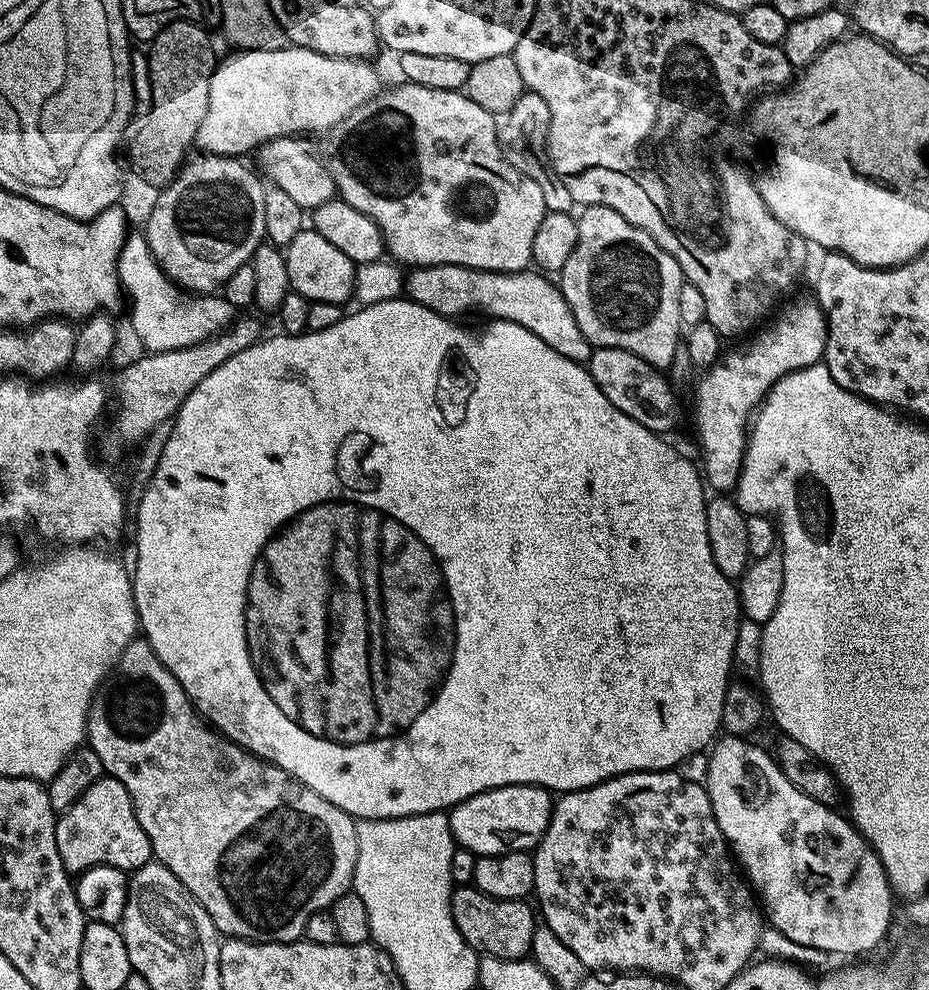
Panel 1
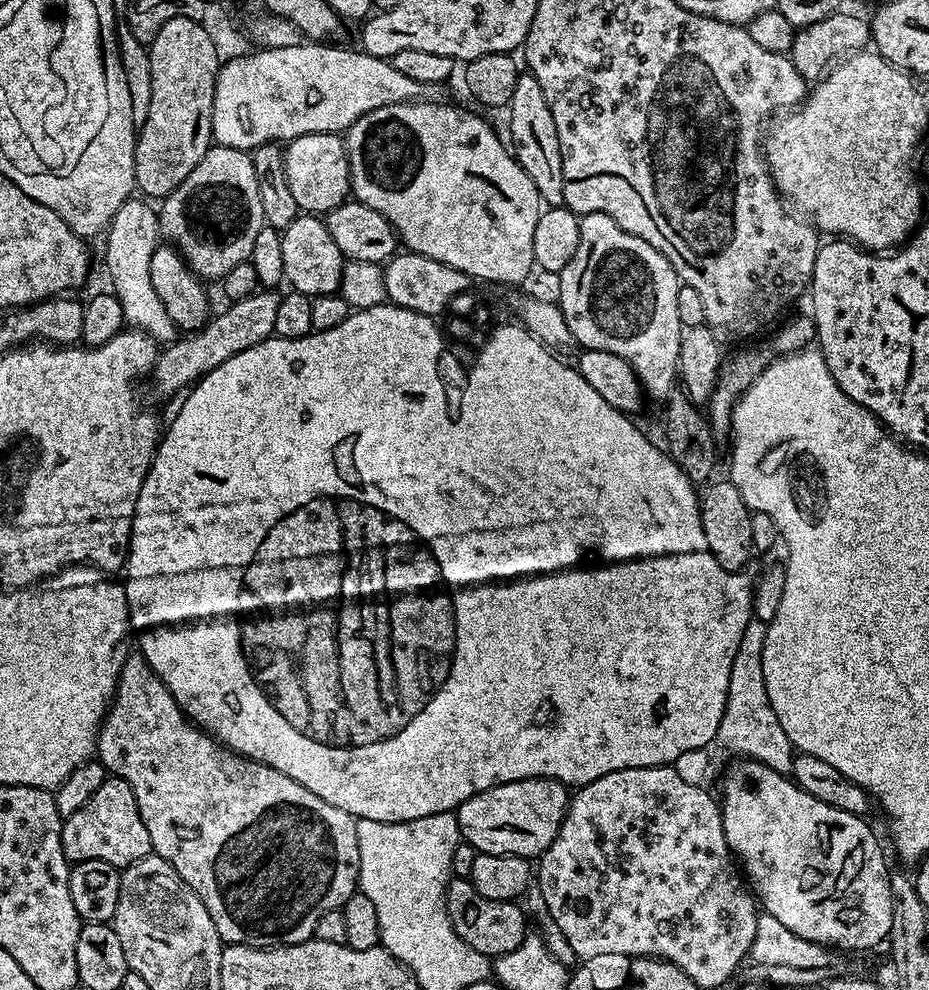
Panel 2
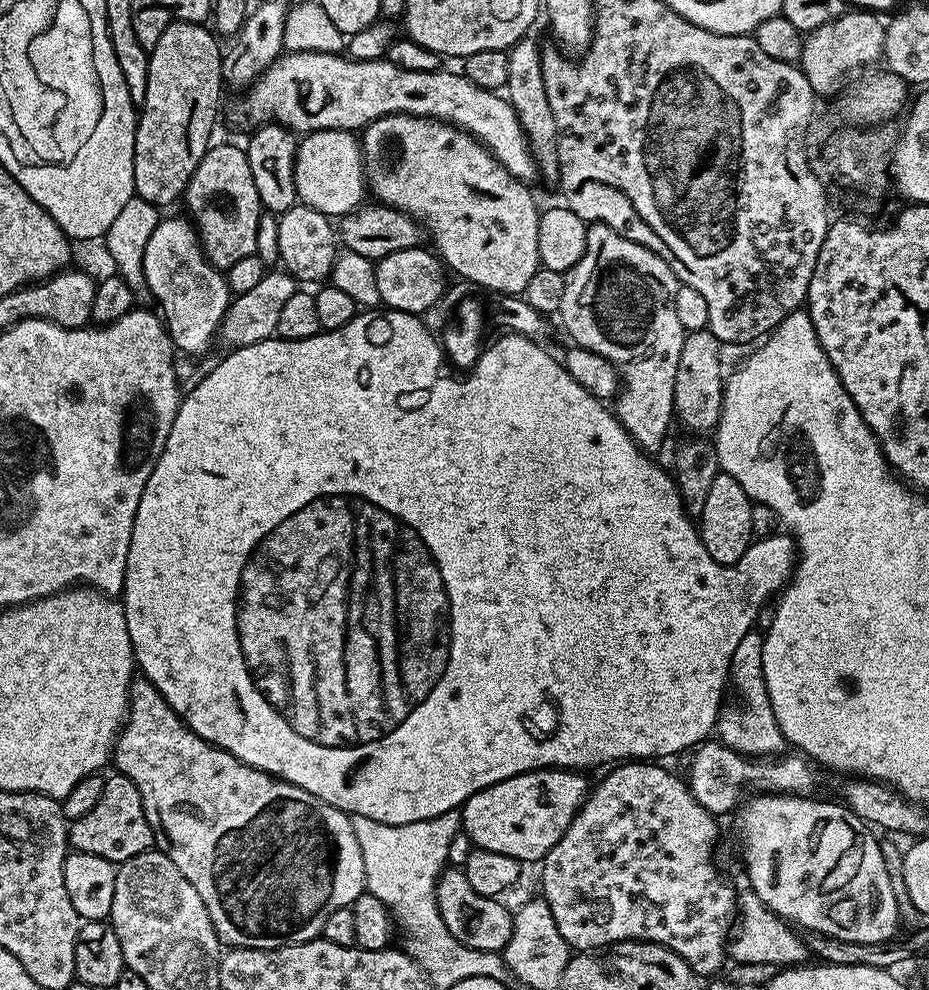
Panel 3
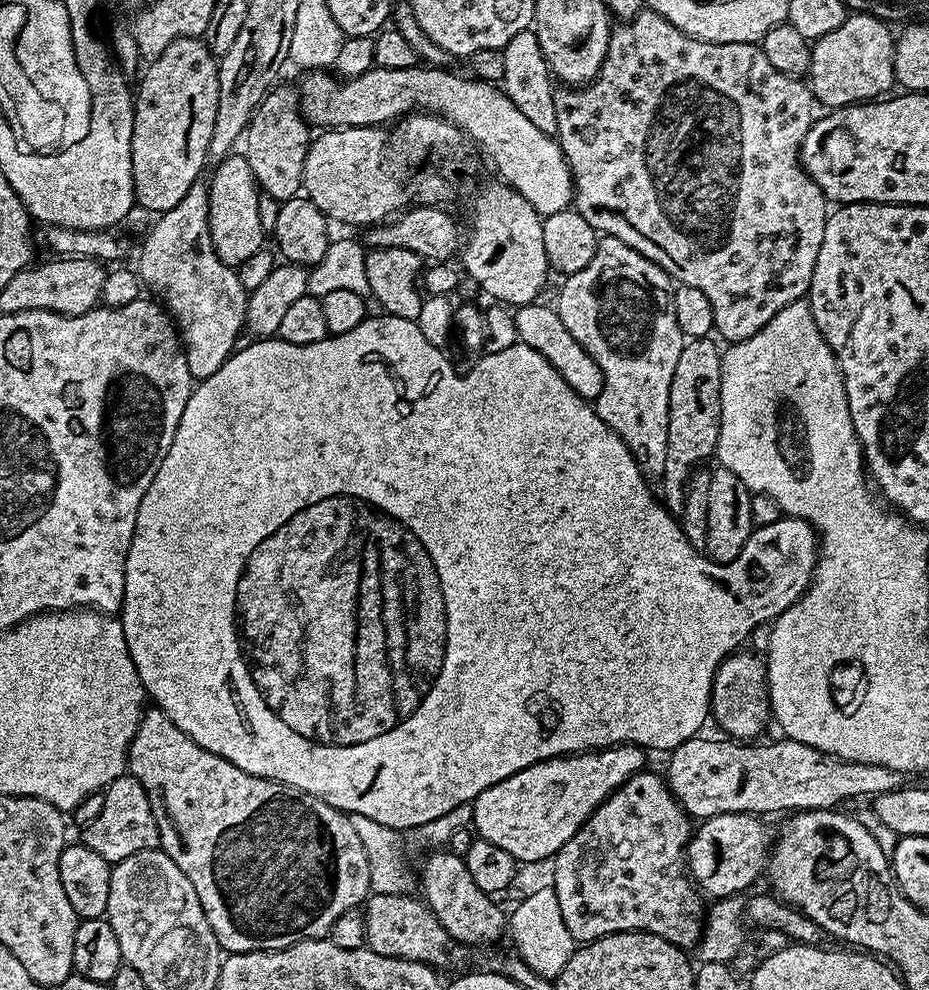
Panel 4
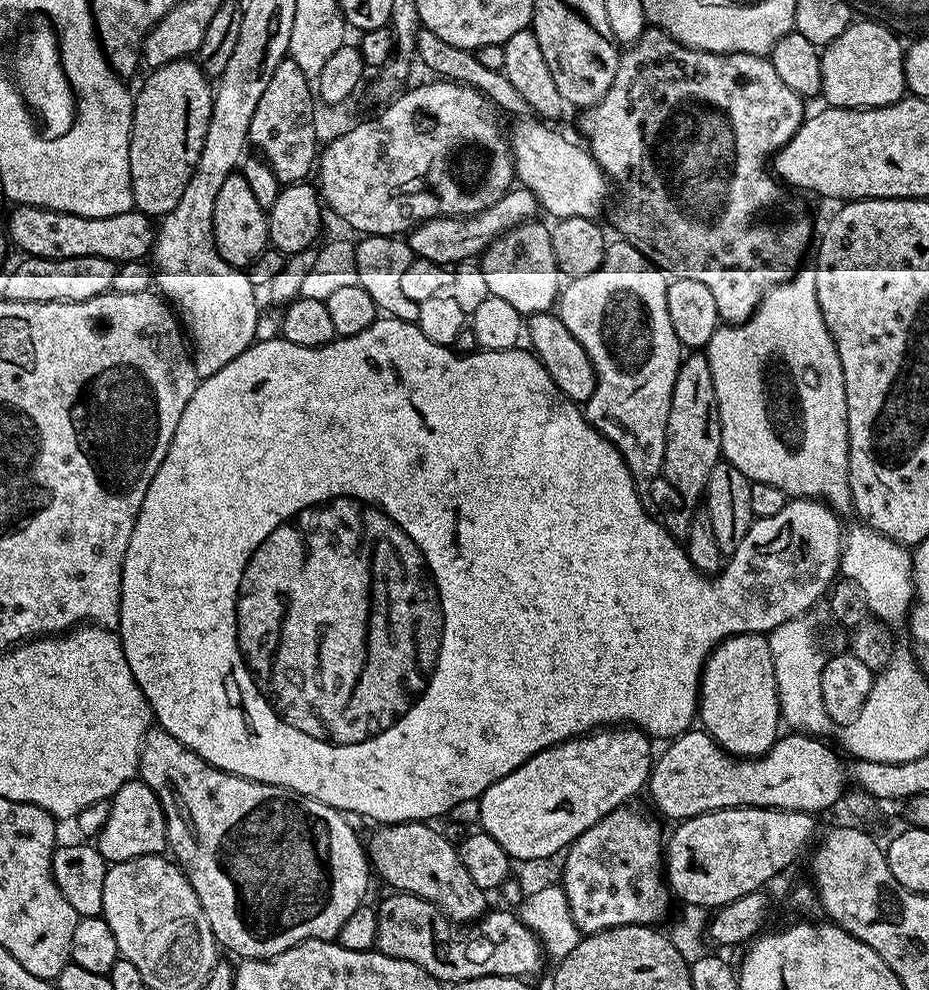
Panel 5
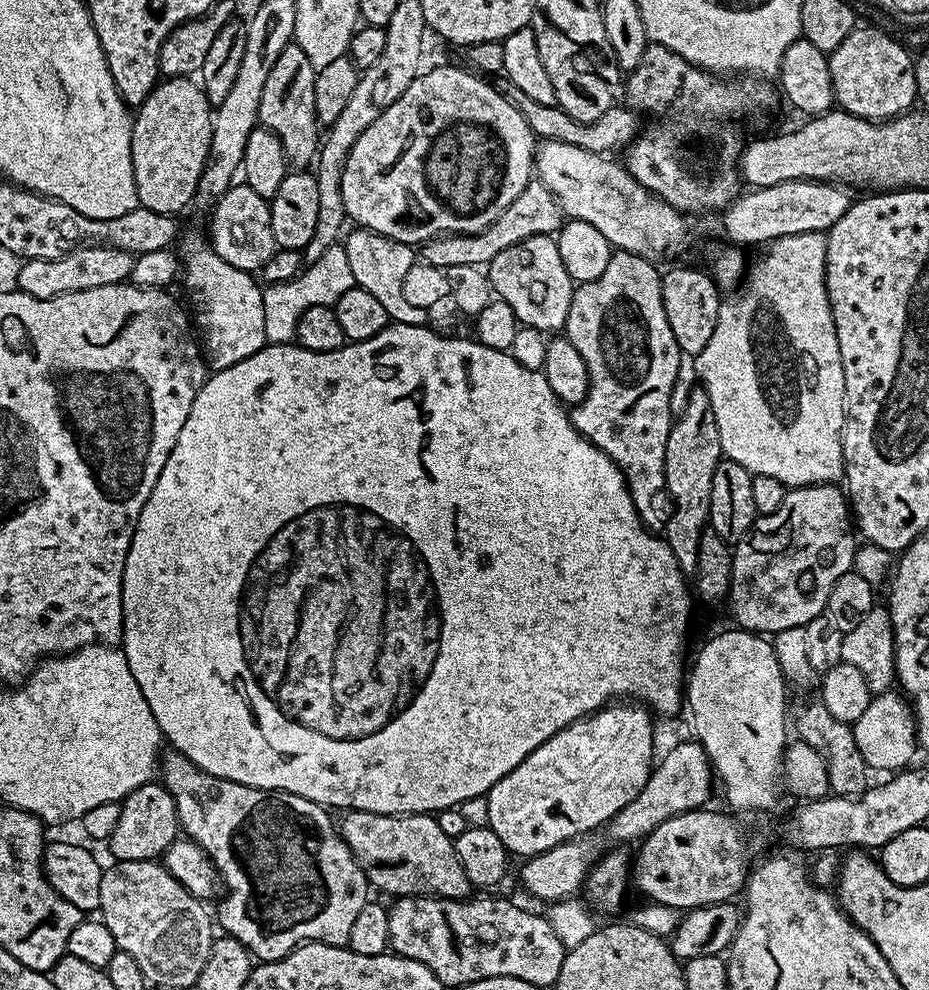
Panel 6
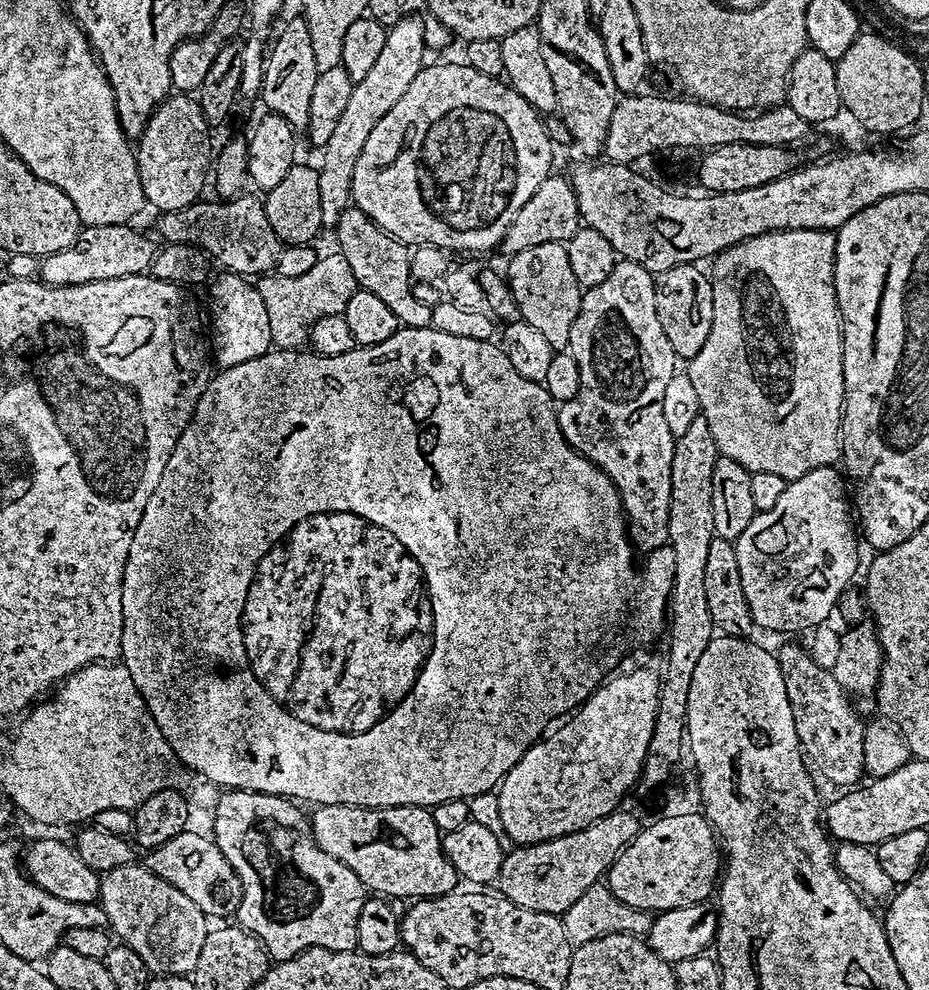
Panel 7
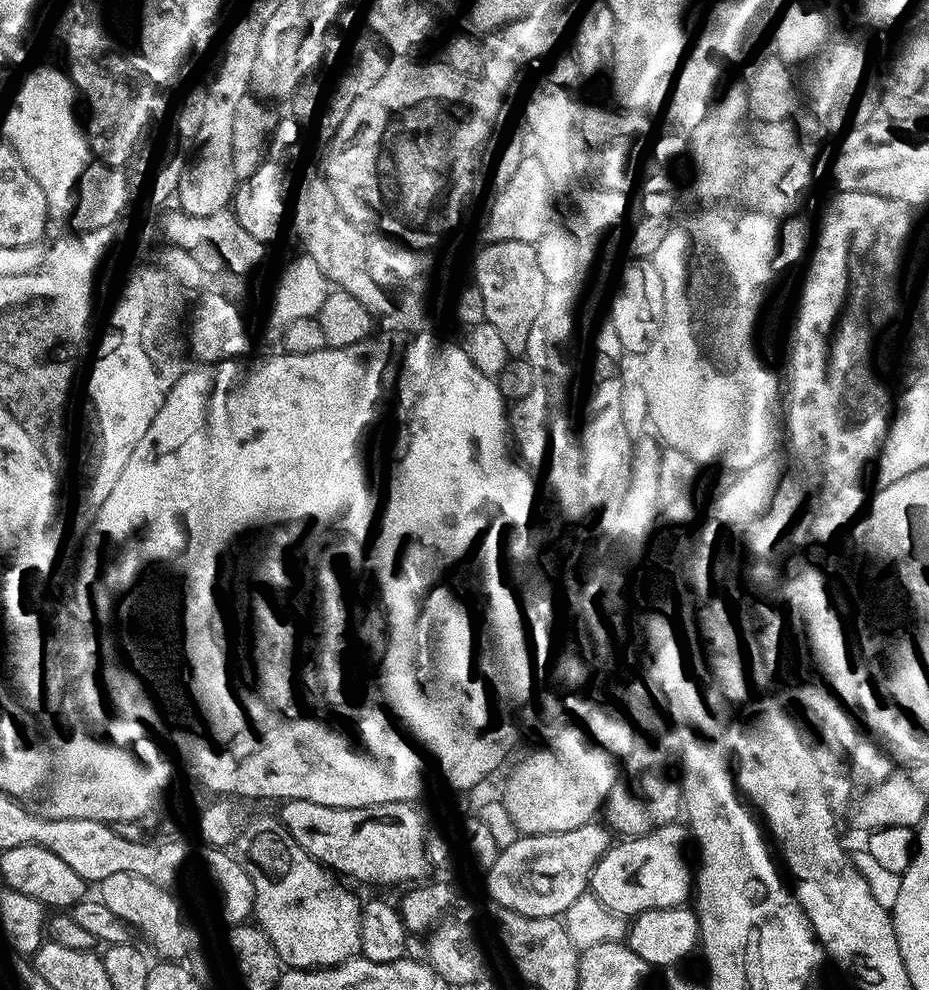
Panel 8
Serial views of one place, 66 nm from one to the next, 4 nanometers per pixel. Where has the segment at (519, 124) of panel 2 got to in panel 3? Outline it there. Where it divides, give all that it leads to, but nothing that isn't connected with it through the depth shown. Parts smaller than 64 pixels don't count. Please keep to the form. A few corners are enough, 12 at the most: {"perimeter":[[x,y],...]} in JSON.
{"perimeter":[[532,38],[507,49],[506,95],[541,177],[560,179],[558,126]]}

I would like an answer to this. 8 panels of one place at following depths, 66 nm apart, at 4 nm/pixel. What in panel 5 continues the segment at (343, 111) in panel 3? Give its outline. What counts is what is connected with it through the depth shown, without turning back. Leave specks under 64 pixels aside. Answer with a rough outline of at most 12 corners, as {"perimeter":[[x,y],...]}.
{"perimeter":[[515,121],[515,179],[552,218],[599,217],[610,181],[591,152]]}

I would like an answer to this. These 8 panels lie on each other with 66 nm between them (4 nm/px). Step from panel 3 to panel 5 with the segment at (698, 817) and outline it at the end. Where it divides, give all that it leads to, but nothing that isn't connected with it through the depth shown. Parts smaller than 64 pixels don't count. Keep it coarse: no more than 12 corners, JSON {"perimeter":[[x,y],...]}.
{"perimeter":[[615,808],[563,853],[581,934],[660,926],[661,821]]}

